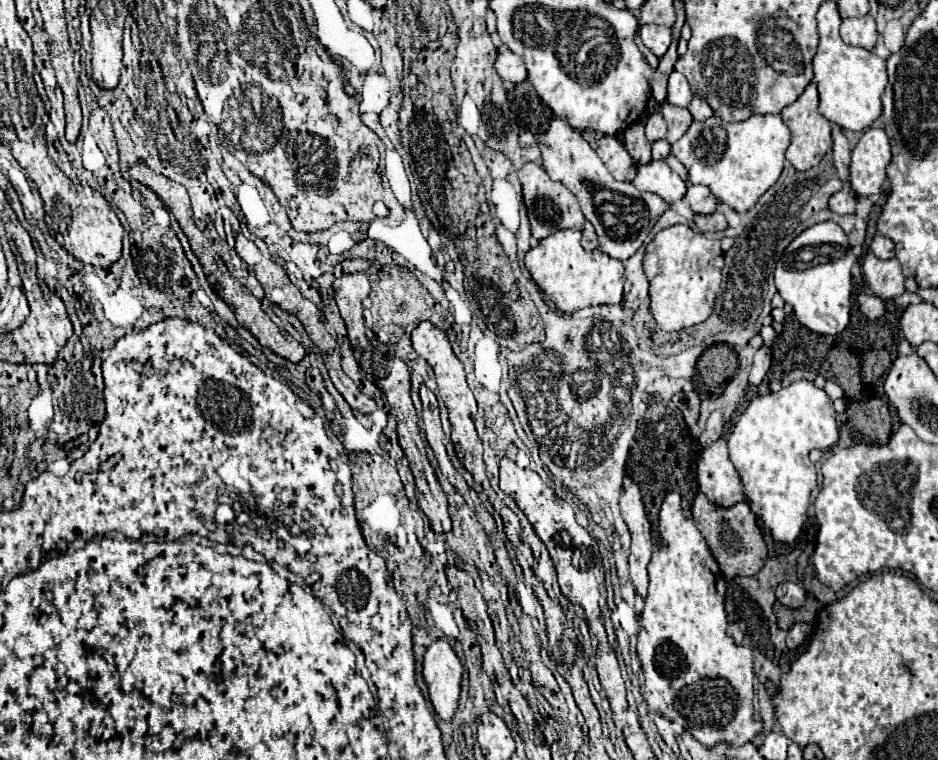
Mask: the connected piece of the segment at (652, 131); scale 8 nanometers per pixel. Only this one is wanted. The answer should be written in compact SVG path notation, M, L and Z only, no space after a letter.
M659 112L651 114L649 120L647 120L647 128L645 128L645 136L647 136L647 142L653 144L657 140L665 140L665 134L667 134L667 124L663 120L663 116Z

